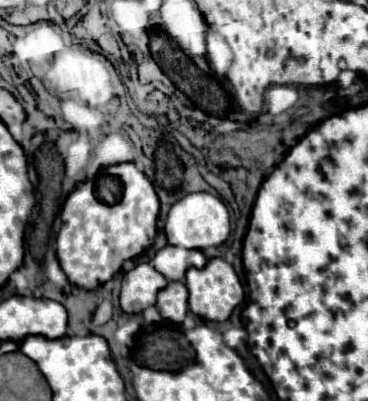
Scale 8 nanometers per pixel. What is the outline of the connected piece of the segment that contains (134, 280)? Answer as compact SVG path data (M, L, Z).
M139 264L123 276L121 284L121 308L127 314L139 314L153 306L159 290L167 286L163 274L159 274L151 264Z

